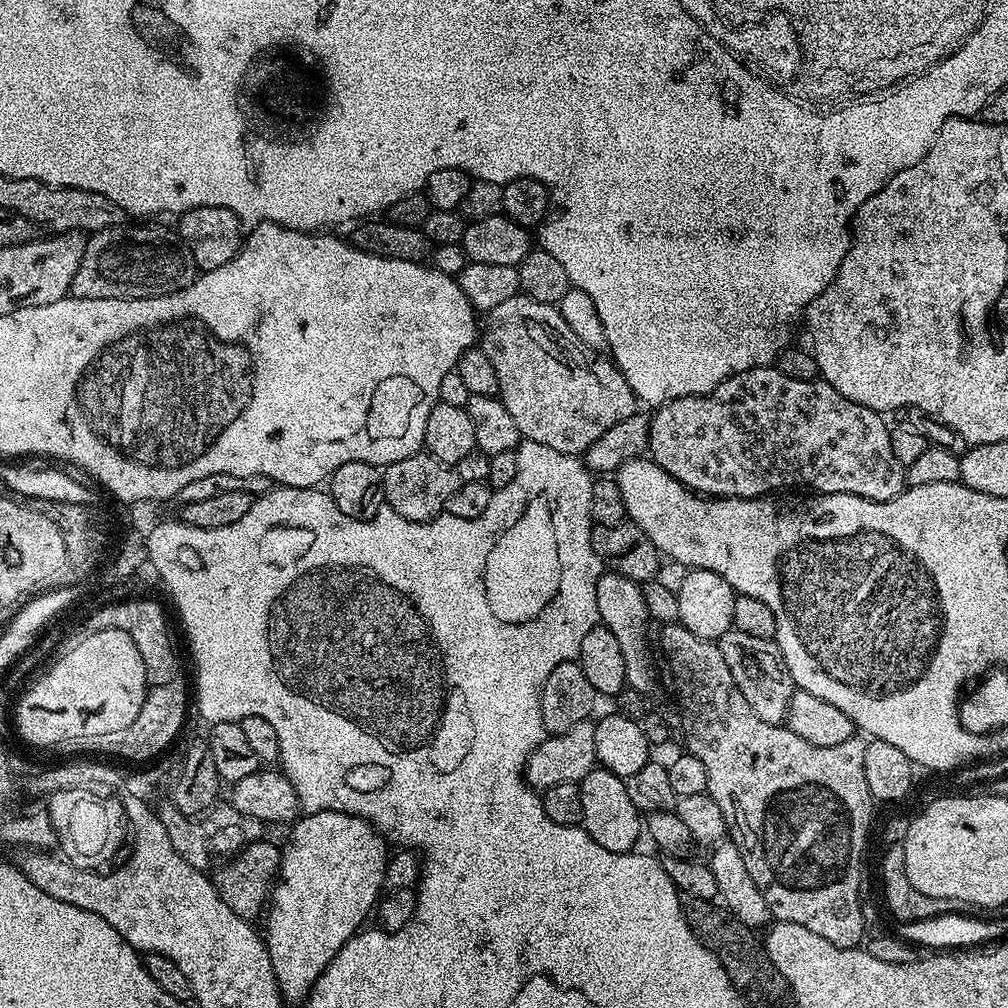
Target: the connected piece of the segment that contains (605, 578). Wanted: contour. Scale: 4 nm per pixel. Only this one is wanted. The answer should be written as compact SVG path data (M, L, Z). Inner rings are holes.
M605 571L596 584L598 594L598 614L600 624L618 638L618 646L622 646L622 658L628 675L627 687L650 693L656 684L656 668L652 665L652 652L648 649L648 627L650 621L646 602L642 598L642 587L637 581L618 575L617 572Z

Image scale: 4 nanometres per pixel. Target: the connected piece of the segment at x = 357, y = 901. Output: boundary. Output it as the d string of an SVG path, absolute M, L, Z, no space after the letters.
M310 812L301 815L291 825L290 831L292 837L288 845L283 845L280 854L280 871L270 893L270 903L266 908L268 921L262 927L262 935L281 996L289 1005L299 1005L307 1000L314 982L318 982L338 950L342 950L350 937L365 927L364 919L373 915L385 891L383 876L386 874L390 848L371 824L345 812Z

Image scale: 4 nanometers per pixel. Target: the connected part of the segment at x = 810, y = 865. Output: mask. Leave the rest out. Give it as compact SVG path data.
M679 622L665 624L660 631L660 652L664 655L664 664L668 667L668 676L672 679L672 688L676 691L676 704L680 707L680 724L684 727L684 744L687 751L706 770L707 793L718 802L718 810L722 810L725 822L728 823L730 838L742 850L742 862L746 862L746 870L750 870L750 878L754 878L754 886L762 890L762 898L766 898L766 906L777 921L794 922L798 926L806 926L818 938L826 938L826 942L834 942L839 948L855 948L865 939L862 910L860 903L860 863L864 860L864 843L868 840L868 827L872 824L872 807L874 801L870 794L870 786L866 786L866 770L864 769L865 741L853 738L842 742L842 746L810 746L806 738L798 738L787 726L762 722L754 710L750 710L750 702L742 698L742 690L734 682L734 674L730 674L730 666L726 666L726 658L722 658L719 643L703 640Z

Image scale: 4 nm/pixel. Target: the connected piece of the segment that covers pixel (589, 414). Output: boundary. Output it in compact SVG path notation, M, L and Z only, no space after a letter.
M523 294L506 298L494 310L483 313L478 347L494 365L494 374L498 374L498 398L514 418L523 439L542 442L542 446L550 446L567 456L580 456L610 426L622 422L622 418L630 418L638 410L636 396L619 368L607 355L584 345L582 338L562 318L559 307L534 302L534 298Z

